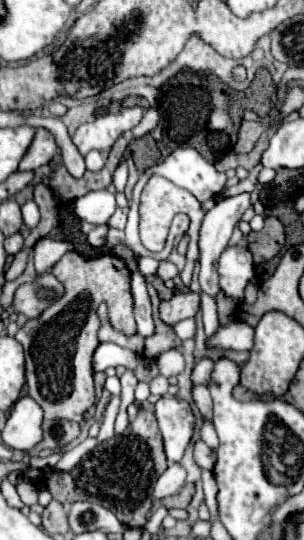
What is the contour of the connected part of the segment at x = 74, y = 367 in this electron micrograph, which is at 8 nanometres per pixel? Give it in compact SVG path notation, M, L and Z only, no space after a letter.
M68 251L56 263L54 275L66 287L64 297L48 307L40 317L26 321L26 325L18 329L16 339L22 343L26 353L28 395L44 409L44 419L68 419L82 425L84 413L96 403L92 355L98 347L98 305L102 301L108 303L108 317L116 331L124 335L136 333L130 271L126 263L114 255L84 259L76 251Z

